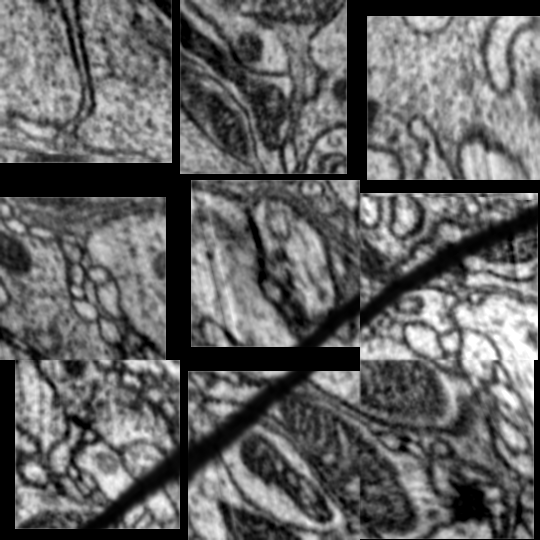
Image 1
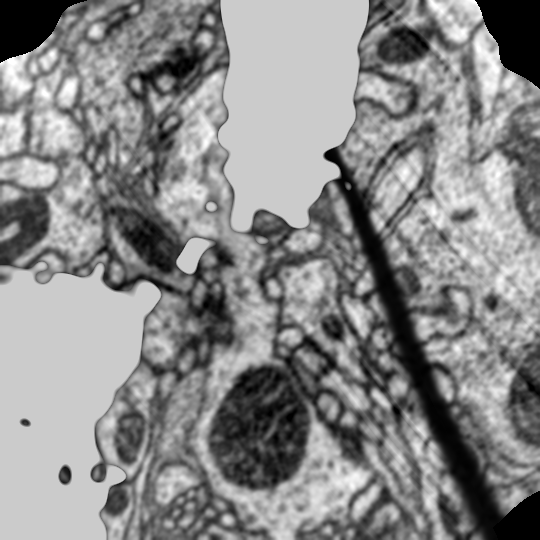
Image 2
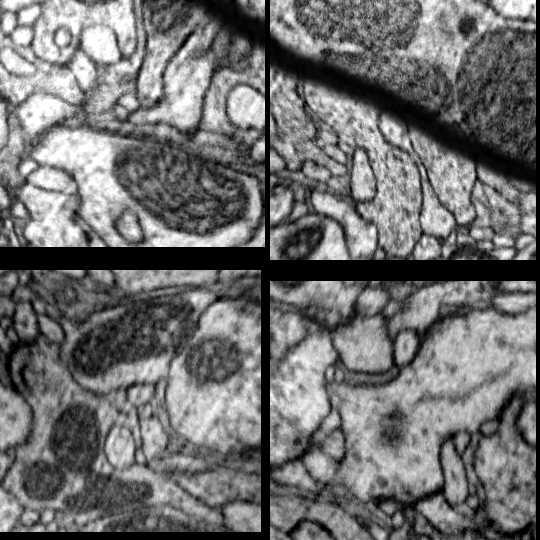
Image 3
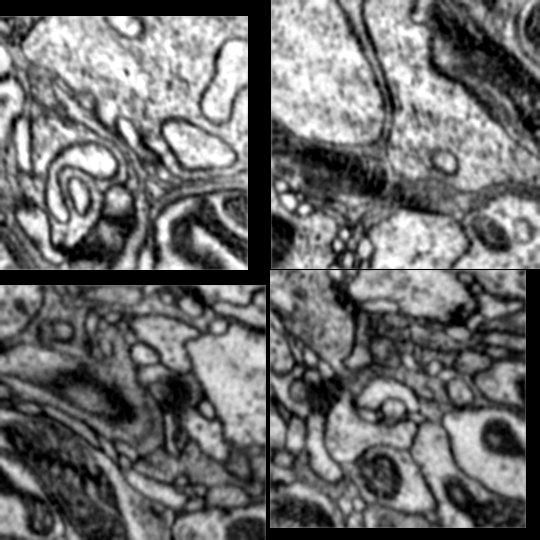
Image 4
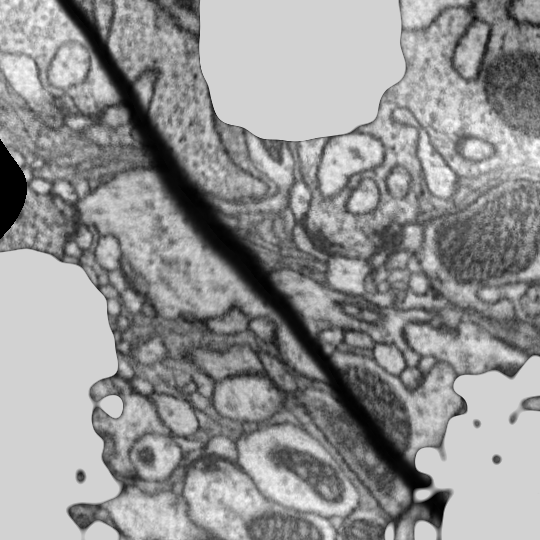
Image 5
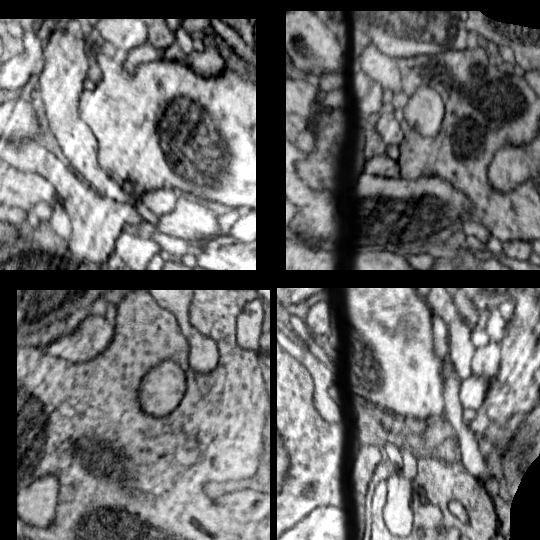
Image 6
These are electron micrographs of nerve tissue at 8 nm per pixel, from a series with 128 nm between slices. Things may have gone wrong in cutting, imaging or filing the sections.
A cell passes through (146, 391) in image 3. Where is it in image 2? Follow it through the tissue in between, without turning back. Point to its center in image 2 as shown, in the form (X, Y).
(117, 274)

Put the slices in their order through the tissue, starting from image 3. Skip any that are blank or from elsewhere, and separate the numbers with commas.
3, 6, 2, 5, 1, 4

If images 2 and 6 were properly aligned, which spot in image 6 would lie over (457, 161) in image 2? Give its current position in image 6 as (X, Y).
(235, 522)

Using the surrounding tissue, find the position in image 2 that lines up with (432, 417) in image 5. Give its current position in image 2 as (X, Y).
(312, 492)

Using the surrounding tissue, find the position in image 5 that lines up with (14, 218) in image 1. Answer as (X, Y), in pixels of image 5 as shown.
(30, 177)

